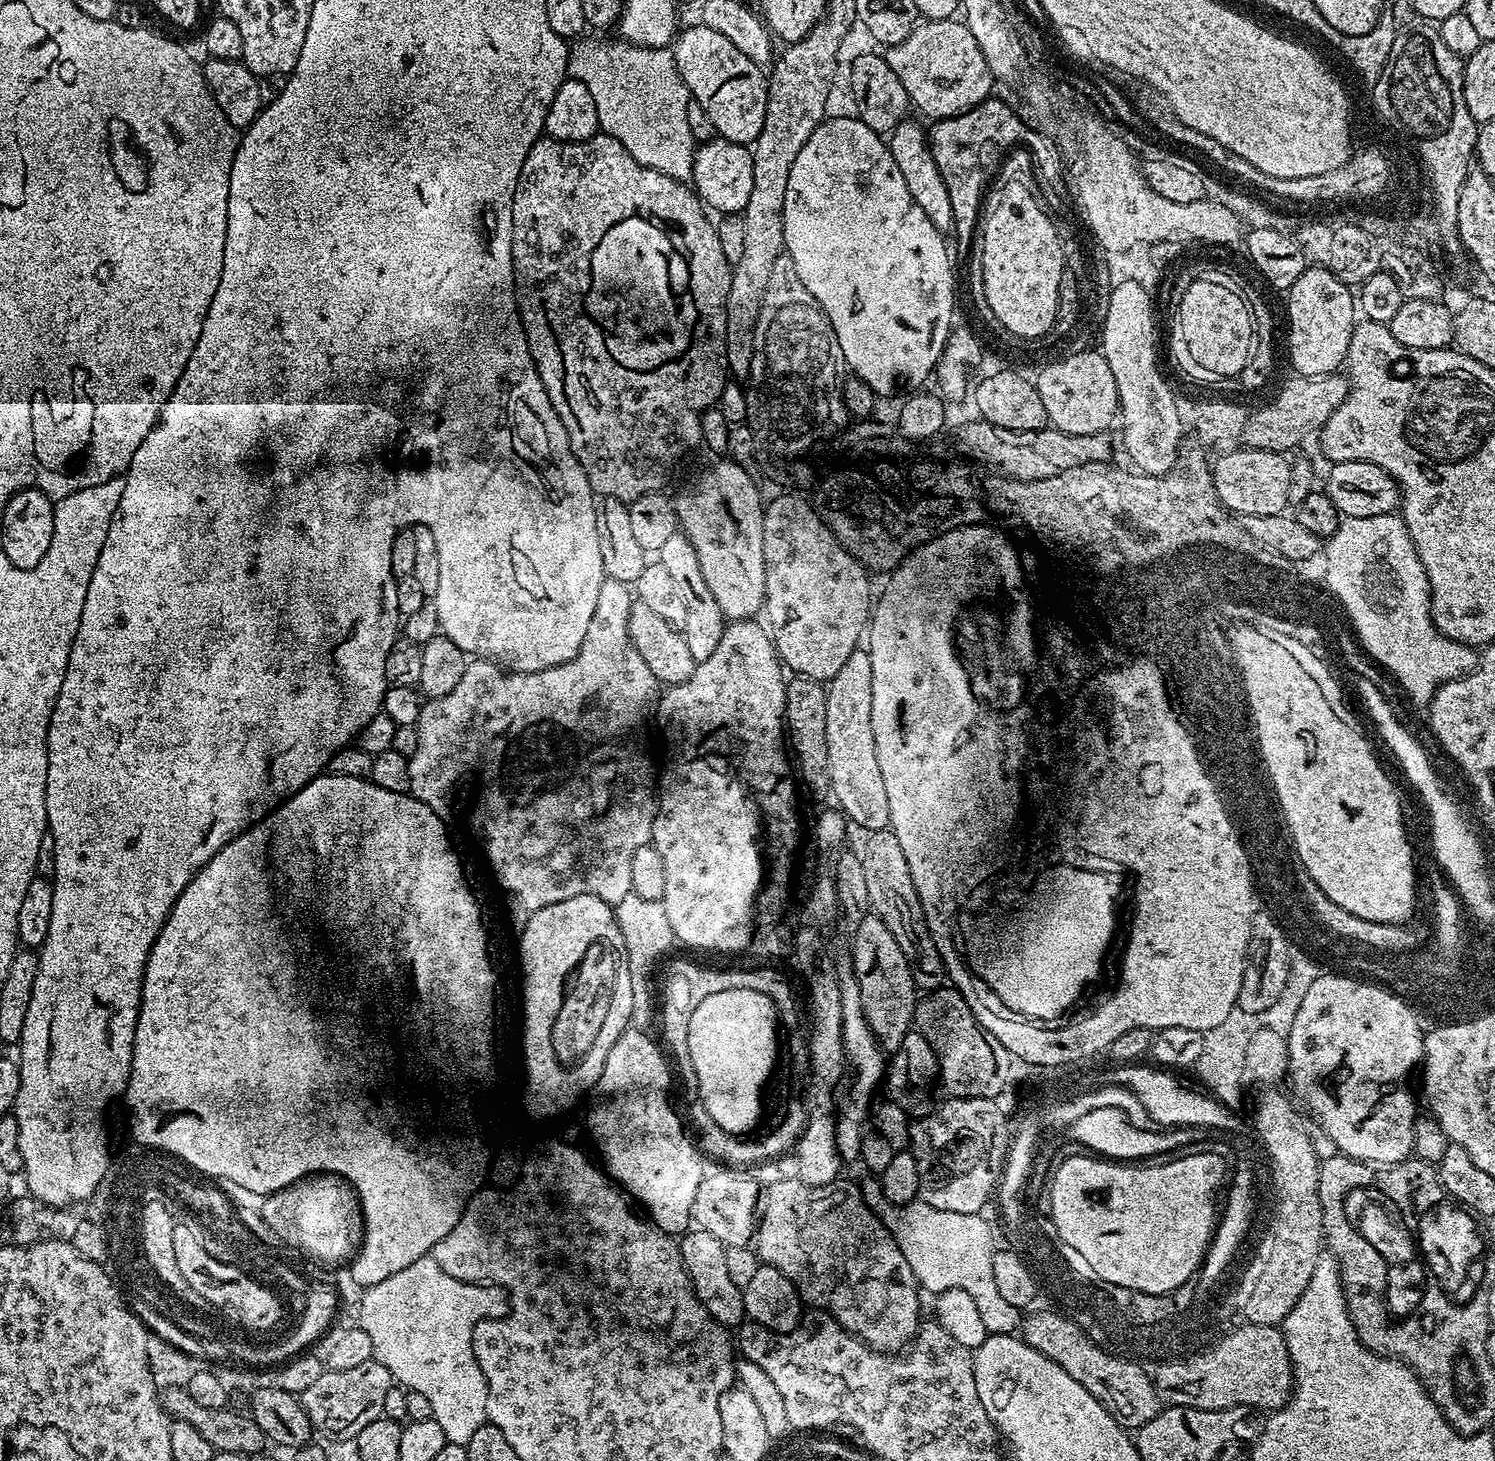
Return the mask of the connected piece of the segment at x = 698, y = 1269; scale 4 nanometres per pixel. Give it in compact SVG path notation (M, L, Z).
M697 1226L689 1227L688 1231L679 1237L682 1262L686 1266L686 1274L694 1286L694 1294L698 1302L724 1328L729 1330L739 1329L746 1320L746 1302L744 1289L734 1286L726 1267L726 1247L710 1231Z

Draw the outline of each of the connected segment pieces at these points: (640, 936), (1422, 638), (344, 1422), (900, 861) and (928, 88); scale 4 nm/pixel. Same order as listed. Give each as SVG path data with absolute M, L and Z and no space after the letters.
M633 890L615 904L618 930L622 930L622 942L626 942L626 962L630 962L630 987L634 990L634 1010L631 1027L640 1032L648 1032L654 1024L654 992L652 996L652 975L656 972L656 963L669 955L674 937L670 922L666 919L663 899L651 900L648 896L639 896Z
M1403 515L1375 516L1374 518L1343 517L1340 529L1333 536L1327 537L1322 552L1329 560L1324 584L1332 593L1337 603L1343 608L1348 619L1356 616L1351 625L1359 646L1369 650L1368 656L1378 656L1388 664L1391 679L1394 678L1404 687L1404 692L1416 704L1427 706L1432 703L1432 695L1446 682L1467 676L1478 663L1478 652L1471 644L1452 640L1436 628L1432 620L1432 591L1426 578L1426 570L1418 558L1418 550L1410 538Z
M377 1360L362 1362L362 1366L353 1366L350 1370L326 1370L318 1382L299 1393L300 1405L306 1410L313 1429L325 1438L335 1440L355 1440L358 1434L370 1422L381 1419L386 1406L386 1398L394 1387L390 1370Z
M885 830L882 834L882 902L874 902L871 911L882 918L882 922L886 922L886 927L890 929L890 934L894 934L898 946L902 946L902 954L906 954L906 962L917 989L930 993L949 983L948 971L940 953L940 945L934 942L924 921L920 893L914 890L914 878L910 878L910 866L908 859L903 857L902 850L892 831Z
M959 19L917 23L904 41L891 45L883 53L883 58L890 70L898 74L902 86L906 86L911 107L915 111L917 108L921 117L932 116L933 121L945 120L948 116L957 116L959 112L978 106L993 95L994 79L986 57L974 35Z

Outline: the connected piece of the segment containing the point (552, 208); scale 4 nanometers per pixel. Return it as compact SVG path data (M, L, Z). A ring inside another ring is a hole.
M597 134L582 142L562 142L555 140L553 136L545 135L534 142L534 146L526 154L526 162L522 162L522 174L518 174L518 186L514 186L514 198L512 199L512 269L516 275L516 302L520 309L520 321L524 323L524 333L528 339L528 349L532 355L534 366L542 378L542 386L546 386L546 394L558 414L562 418L562 426L566 426L566 434L570 438L570 450L574 458L586 470L586 478L590 482L593 493L597 497L606 500L620 500L630 505L642 494L659 492L665 486L668 475L676 468L676 463L687 454L691 448L700 448L700 419L706 409L713 407L723 397L724 389L730 380L728 371L728 359L726 358L726 294L730 294L730 282L732 281L733 261L726 258L726 250L722 250L722 242L718 242L716 224L707 216L706 205L695 191L687 183L675 180L664 172L659 172L650 165L640 165L641 157L637 153L626 150L618 138L607 134ZM638 250L672 250L672 260L680 264L678 272L684 278L684 282L690 286L692 296L692 312L688 316L680 316L676 326L676 334L666 336L664 340L654 340L654 346L650 342L638 342L630 340L630 330L626 332L620 328L616 330L616 320L612 320L612 308L606 312L606 298L604 298L604 286L610 286L612 292L612 280L618 274L628 272L626 266L630 266L630 260L638 260Z

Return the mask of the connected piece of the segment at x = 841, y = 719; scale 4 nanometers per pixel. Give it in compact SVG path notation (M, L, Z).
M858 650L846 658L842 670L838 670L838 674L827 681L824 697L824 749L828 792L833 800L831 803L839 809L845 821L857 828L887 829L890 802L882 790L882 780L874 758L874 742L870 730L870 658L867 651Z

